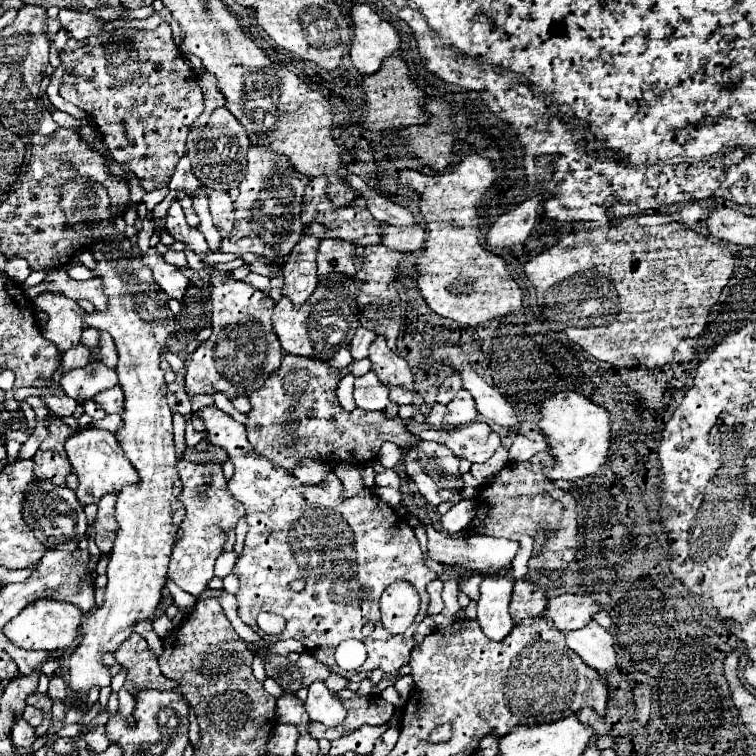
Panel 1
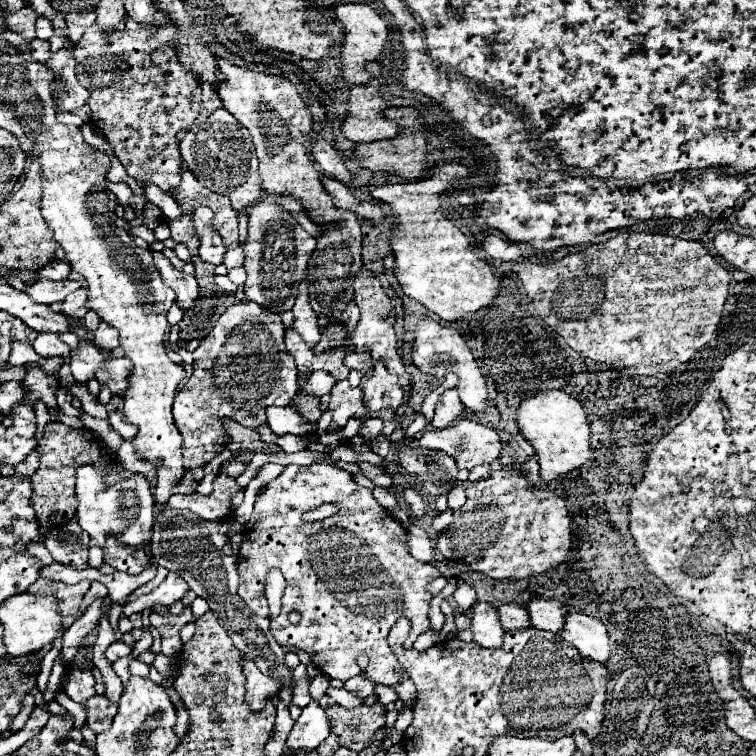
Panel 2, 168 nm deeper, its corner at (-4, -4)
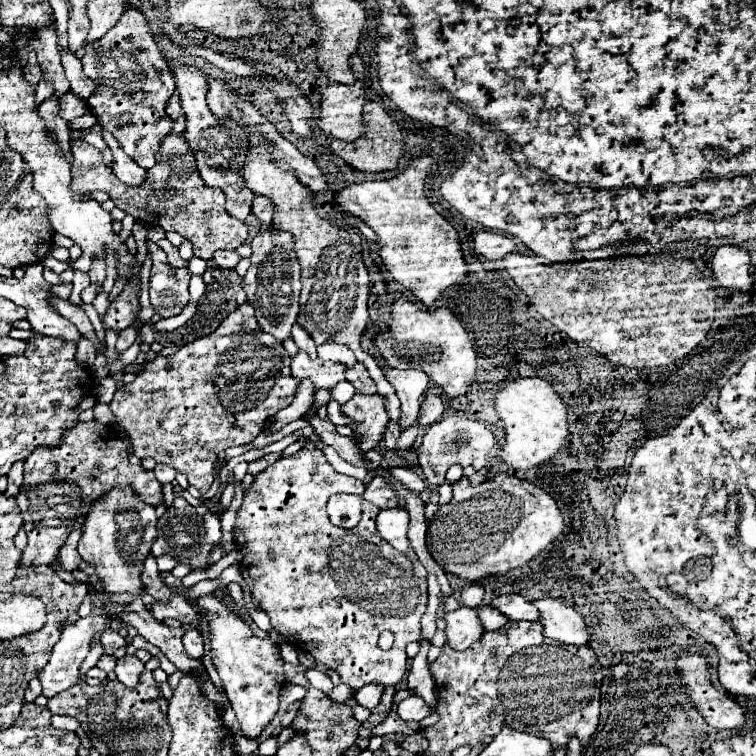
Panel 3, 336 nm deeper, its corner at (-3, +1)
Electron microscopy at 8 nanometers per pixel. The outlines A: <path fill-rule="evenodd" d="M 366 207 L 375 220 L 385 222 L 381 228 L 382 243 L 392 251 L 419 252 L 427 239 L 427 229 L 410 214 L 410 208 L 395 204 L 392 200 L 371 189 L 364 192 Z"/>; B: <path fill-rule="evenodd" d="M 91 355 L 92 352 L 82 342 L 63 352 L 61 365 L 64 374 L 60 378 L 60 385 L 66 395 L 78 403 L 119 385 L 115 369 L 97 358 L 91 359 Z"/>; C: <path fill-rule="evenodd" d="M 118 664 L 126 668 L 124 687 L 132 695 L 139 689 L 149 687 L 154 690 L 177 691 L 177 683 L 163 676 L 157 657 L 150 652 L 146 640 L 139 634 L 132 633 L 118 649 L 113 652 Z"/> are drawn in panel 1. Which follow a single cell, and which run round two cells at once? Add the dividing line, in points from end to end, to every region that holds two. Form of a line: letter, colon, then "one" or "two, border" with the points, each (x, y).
A: two, border (419, 221), (414, 225), (407, 226), (385, 224)
B: two, border (91, 359), (79, 367), (64, 371)
C: one

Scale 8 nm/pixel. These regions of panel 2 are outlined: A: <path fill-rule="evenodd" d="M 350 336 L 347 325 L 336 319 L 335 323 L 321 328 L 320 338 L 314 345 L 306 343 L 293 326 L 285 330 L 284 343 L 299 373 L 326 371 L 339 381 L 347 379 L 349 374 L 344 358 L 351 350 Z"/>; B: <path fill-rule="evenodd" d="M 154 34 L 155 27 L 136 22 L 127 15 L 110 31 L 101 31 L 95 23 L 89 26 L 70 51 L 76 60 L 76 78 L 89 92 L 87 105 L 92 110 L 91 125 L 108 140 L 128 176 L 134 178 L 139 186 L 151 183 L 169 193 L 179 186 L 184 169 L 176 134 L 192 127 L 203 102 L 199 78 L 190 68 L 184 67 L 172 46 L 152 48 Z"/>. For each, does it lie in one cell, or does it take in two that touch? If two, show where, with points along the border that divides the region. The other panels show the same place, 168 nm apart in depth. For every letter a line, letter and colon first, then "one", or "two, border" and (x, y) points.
A: one
B: one

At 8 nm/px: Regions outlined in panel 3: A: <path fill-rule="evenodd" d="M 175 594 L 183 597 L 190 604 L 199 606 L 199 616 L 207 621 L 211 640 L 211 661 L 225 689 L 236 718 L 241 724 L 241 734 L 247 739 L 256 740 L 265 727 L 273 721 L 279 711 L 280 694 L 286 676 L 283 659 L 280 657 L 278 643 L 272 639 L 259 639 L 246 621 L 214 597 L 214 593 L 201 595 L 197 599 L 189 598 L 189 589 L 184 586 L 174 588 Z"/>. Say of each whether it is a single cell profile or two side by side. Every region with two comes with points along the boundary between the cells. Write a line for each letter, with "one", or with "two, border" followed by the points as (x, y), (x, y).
A: one

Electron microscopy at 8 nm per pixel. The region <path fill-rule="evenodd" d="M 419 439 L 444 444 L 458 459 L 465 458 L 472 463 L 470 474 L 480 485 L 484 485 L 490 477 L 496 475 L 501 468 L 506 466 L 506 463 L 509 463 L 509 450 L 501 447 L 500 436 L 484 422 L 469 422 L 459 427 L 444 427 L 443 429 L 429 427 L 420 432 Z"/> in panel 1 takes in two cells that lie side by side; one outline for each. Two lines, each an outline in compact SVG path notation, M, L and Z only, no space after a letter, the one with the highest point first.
M480 421L453 428L429 427L420 432L419 439L444 444L458 459L465 458L470 463L487 462L501 447L500 436L489 424Z
M498 447L494 455L484 463L472 463L470 474L480 485L484 485L490 477L496 475L501 468L509 463L509 450L503 447Z

